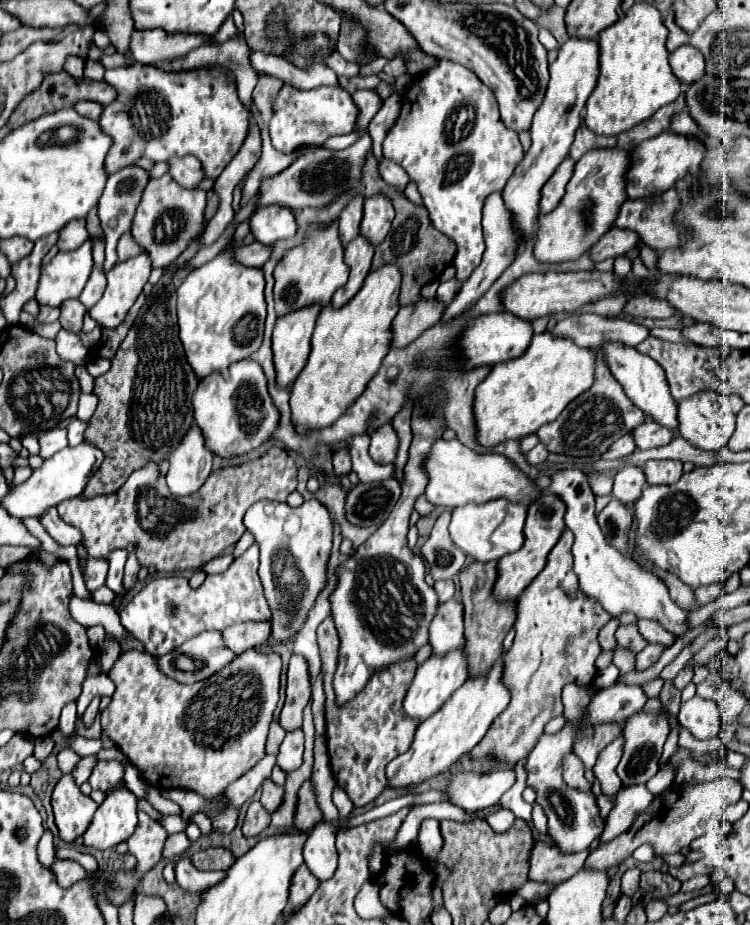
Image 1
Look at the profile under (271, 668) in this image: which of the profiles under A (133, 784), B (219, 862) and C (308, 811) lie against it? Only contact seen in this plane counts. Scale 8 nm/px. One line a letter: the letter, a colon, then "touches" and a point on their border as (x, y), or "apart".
A: touches (137, 771)
B: apart
C: apart

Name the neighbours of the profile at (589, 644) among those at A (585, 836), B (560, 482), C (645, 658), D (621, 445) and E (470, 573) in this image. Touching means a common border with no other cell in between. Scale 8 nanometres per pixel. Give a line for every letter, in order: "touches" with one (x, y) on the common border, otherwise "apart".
A: touches (534, 745)
B: touches (577, 576)
C: apart
D: apart
E: touches (515, 613)

